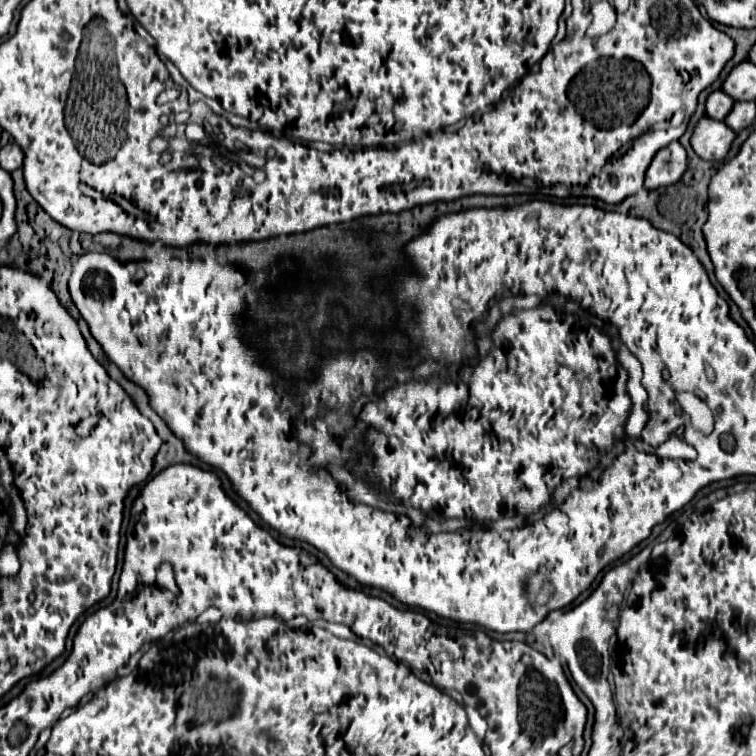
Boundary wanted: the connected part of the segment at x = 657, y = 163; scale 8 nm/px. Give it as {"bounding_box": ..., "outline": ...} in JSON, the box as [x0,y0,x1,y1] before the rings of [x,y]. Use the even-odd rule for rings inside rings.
{"bounding_box":[645,142,687,188],"outline":[[[671,142],[653,156],[645,174],[645,188],[661,188],[667,184],[675,184],[681,180],[685,170],[687,154],[679,142]]]}

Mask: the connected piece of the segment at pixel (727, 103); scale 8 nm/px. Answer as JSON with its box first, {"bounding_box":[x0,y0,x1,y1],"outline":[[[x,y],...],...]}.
{"bounding_box":[705,92,733,120],"outline":[[[711,92],[705,102],[705,116],[713,120],[723,120],[723,116],[727,116],[727,110],[731,110],[731,102],[733,100],[725,92]]]}

